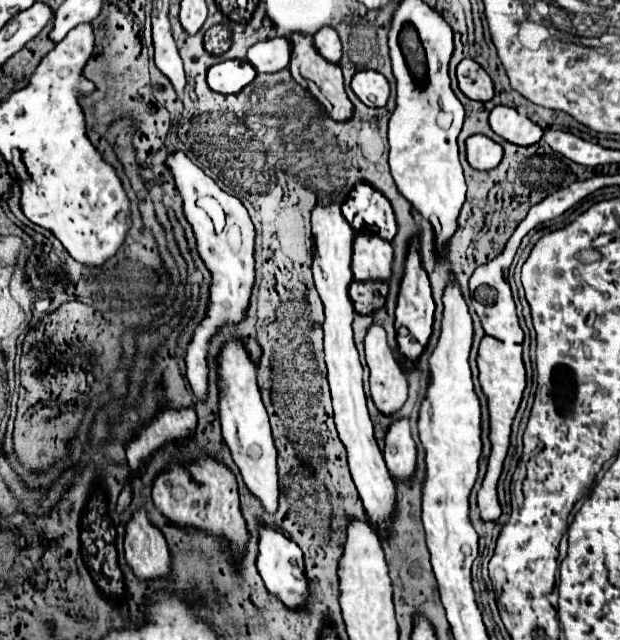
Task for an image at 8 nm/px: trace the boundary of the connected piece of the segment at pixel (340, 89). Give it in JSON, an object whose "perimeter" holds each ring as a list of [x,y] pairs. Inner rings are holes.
{"perimeter":[[[294,32],[294,34],[290,34],[288,38],[290,38],[290,46],[292,46],[290,66],[288,66],[292,78],[294,78],[298,84],[302,84],[304,88],[306,88],[306,80],[314,82],[314,84],[320,88],[320,92],[322,92],[322,94],[330,100],[330,104],[332,104],[332,110],[330,110],[332,120],[336,120],[336,122],[350,120],[350,116],[352,116],[352,104],[350,104],[348,96],[346,96],[346,92],[344,92],[344,80],[342,80],[342,70],[340,70],[340,66],[328,62],[326,58],[322,58],[322,56],[318,54],[318,50],[316,50],[314,40],[312,40],[310,34],[298,34],[298,32]]]}

